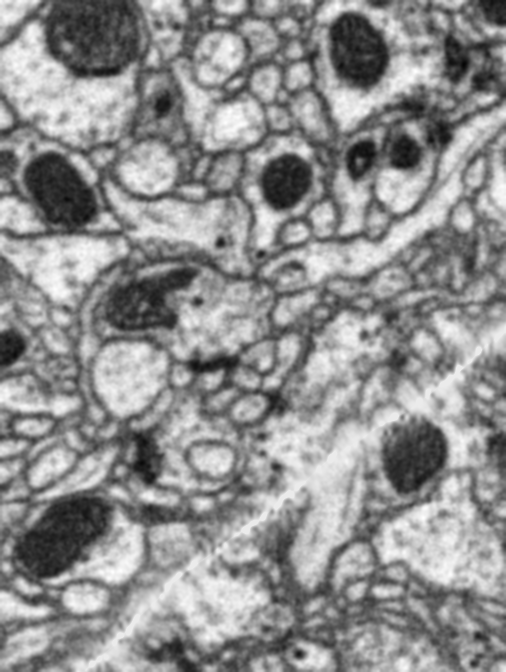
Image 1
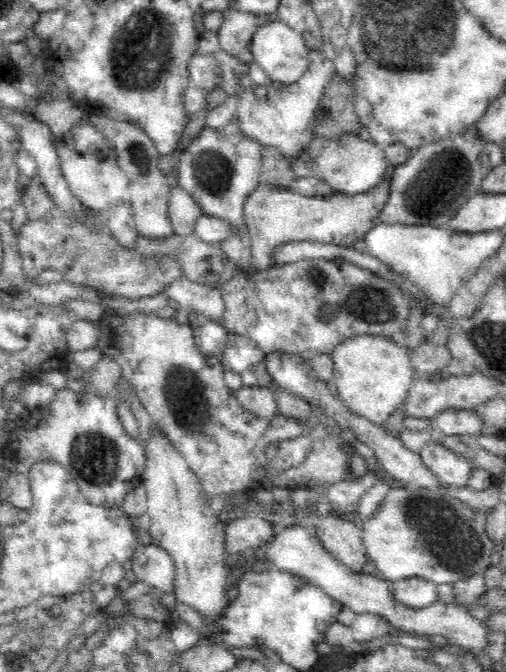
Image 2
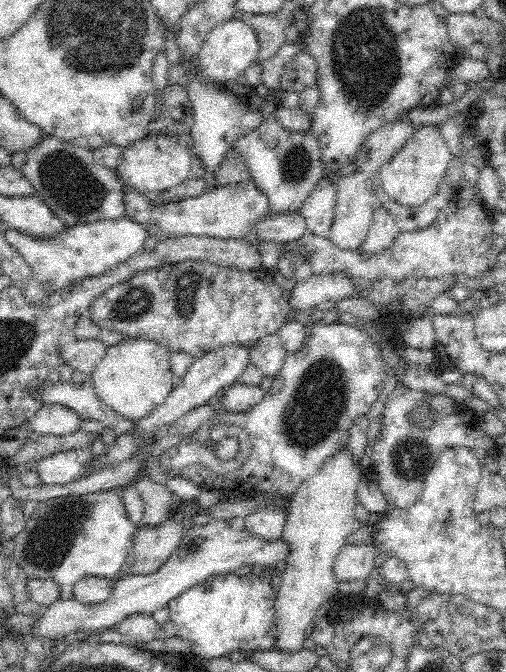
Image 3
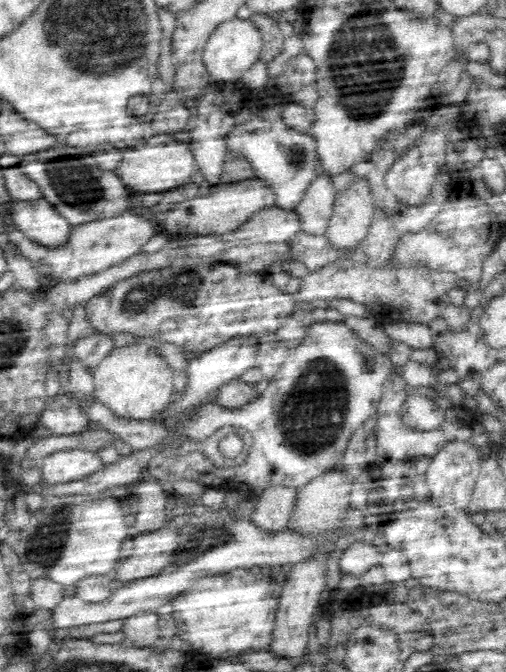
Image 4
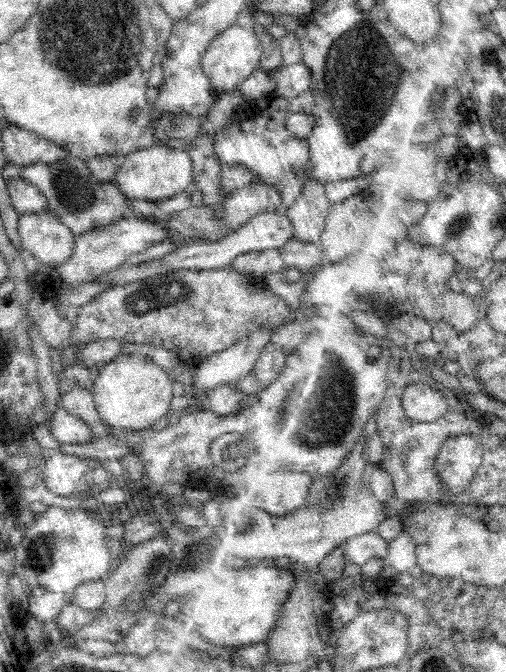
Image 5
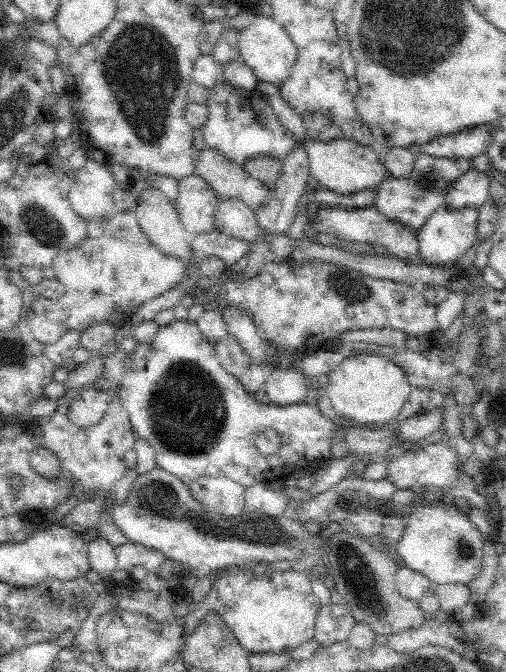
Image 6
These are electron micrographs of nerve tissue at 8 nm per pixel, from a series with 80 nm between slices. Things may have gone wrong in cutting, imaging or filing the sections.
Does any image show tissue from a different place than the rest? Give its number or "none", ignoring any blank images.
none

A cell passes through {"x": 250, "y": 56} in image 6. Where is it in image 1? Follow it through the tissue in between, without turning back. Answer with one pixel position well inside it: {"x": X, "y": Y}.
{"x": 221, "y": 53}

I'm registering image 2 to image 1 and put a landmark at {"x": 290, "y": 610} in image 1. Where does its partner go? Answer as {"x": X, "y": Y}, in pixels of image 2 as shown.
{"x": 220, "y": 614}

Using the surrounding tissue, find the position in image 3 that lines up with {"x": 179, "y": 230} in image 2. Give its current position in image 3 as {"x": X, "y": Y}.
{"x": 326, "y": 230}

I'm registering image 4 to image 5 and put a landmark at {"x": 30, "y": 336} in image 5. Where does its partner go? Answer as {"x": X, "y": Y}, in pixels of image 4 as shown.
{"x": 34, "y": 328}

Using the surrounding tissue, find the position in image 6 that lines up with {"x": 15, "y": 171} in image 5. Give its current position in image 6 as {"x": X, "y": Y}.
{"x": 486, "y": 163}

